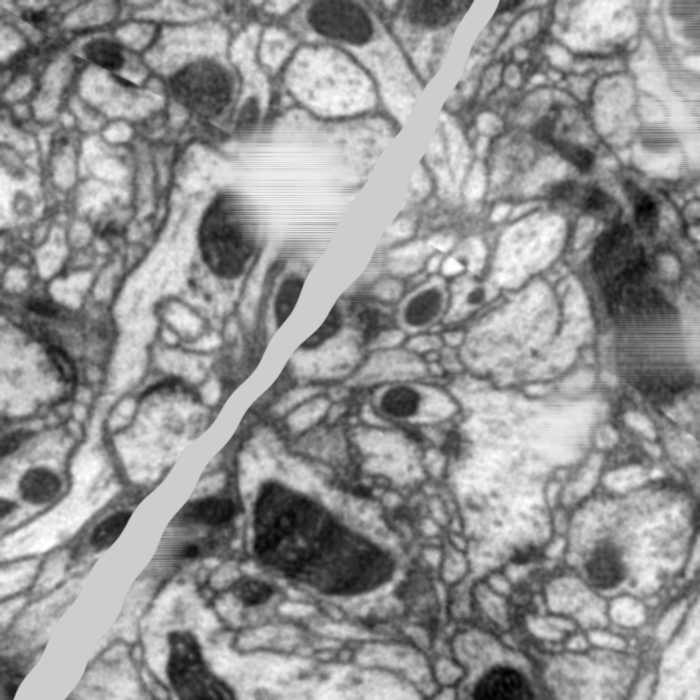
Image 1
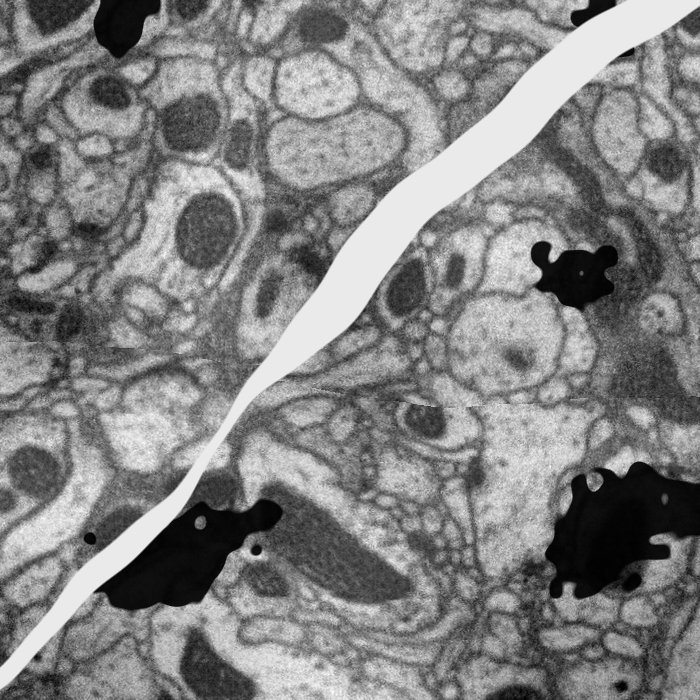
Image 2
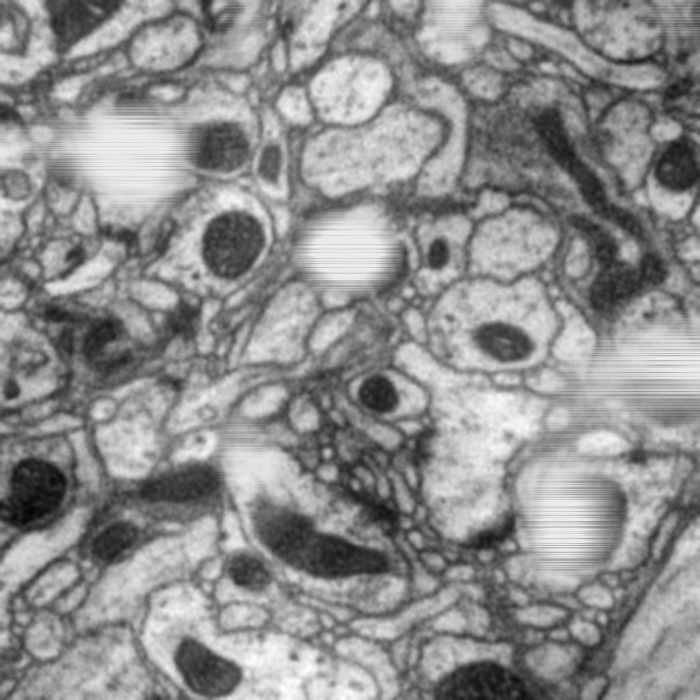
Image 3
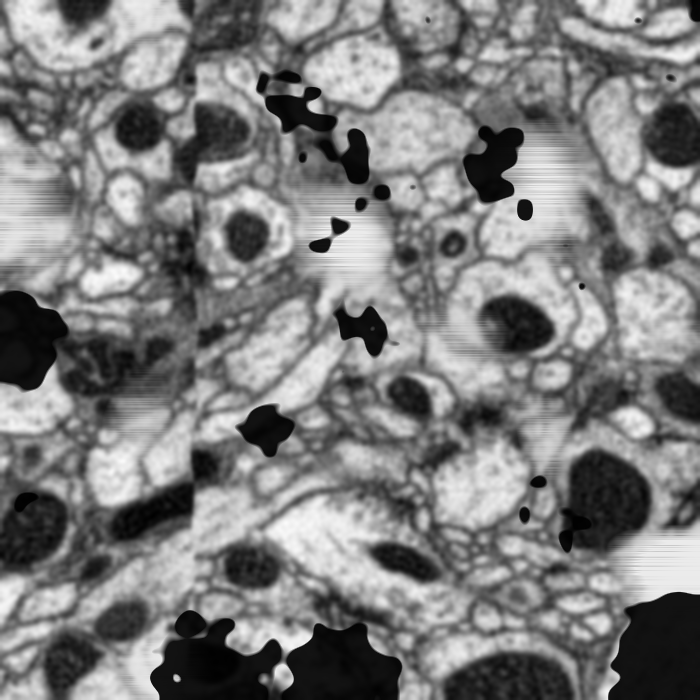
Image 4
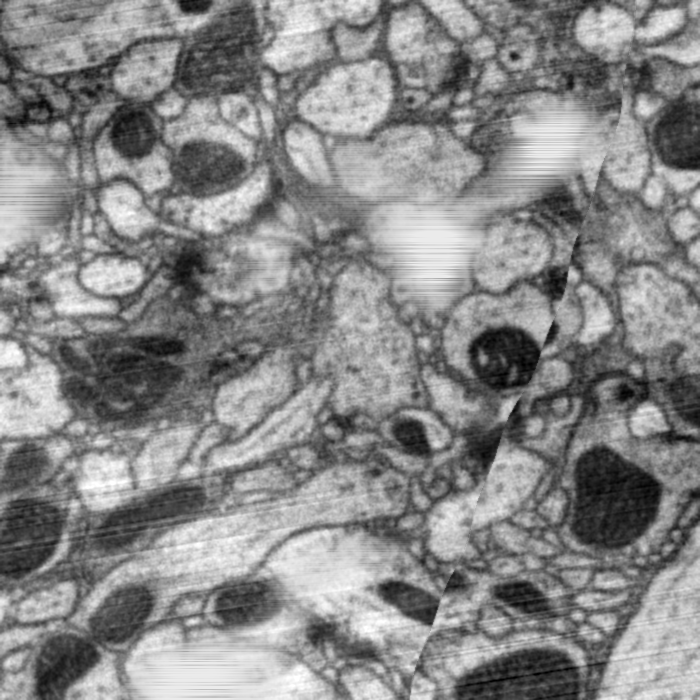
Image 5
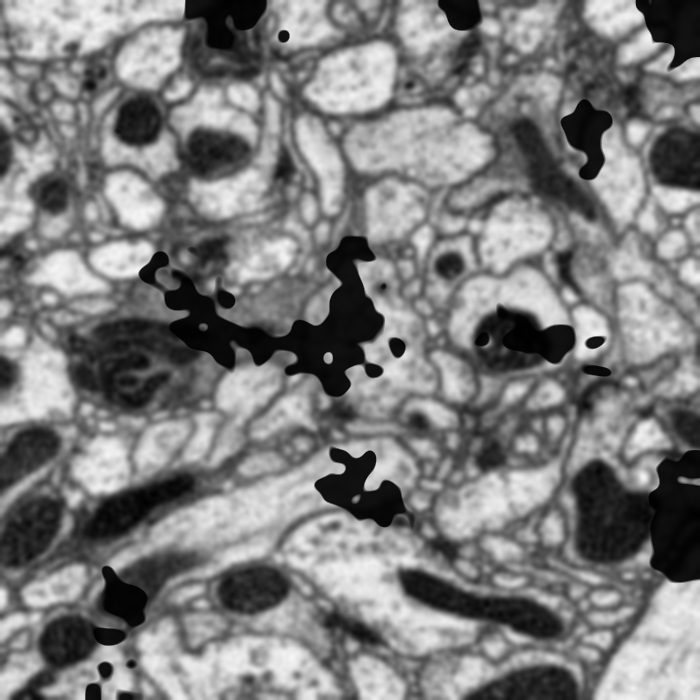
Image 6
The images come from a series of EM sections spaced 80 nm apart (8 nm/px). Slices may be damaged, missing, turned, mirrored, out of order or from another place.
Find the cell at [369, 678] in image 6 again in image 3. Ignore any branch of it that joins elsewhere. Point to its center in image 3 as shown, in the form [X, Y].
[370, 653]

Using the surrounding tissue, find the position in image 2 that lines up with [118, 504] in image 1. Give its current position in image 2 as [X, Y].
[122, 490]

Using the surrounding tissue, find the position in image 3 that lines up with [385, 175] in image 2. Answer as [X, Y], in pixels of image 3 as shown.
[408, 182]

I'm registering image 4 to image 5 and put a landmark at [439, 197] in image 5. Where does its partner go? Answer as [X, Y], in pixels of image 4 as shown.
[444, 164]

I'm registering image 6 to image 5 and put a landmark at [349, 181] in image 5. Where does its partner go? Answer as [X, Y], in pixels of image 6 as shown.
[354, 164]

